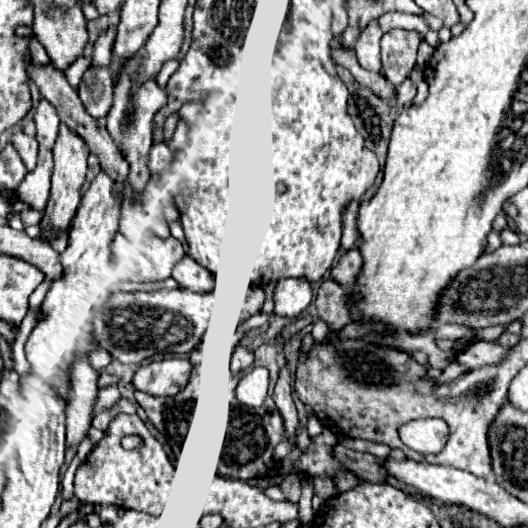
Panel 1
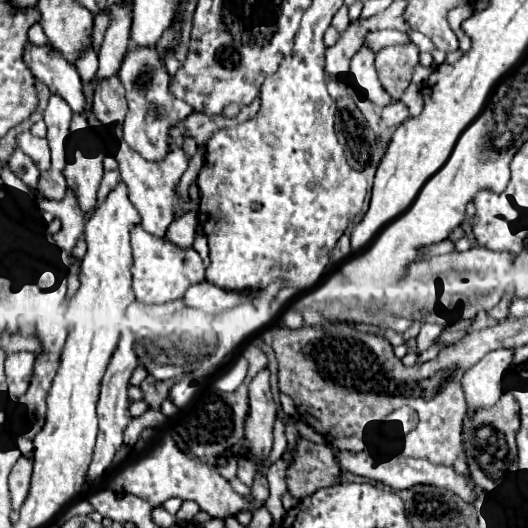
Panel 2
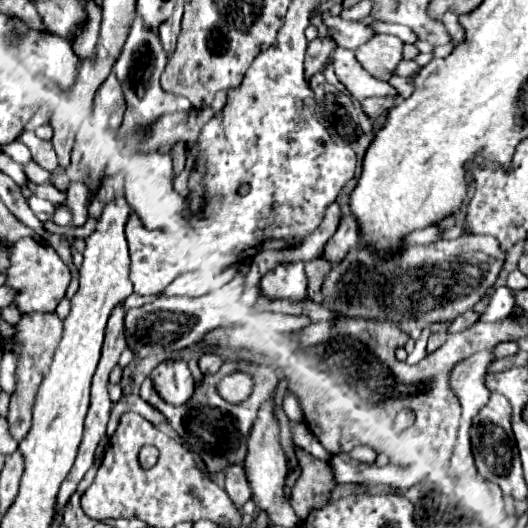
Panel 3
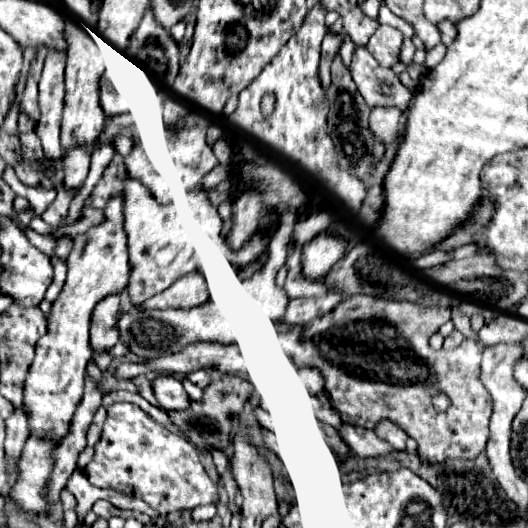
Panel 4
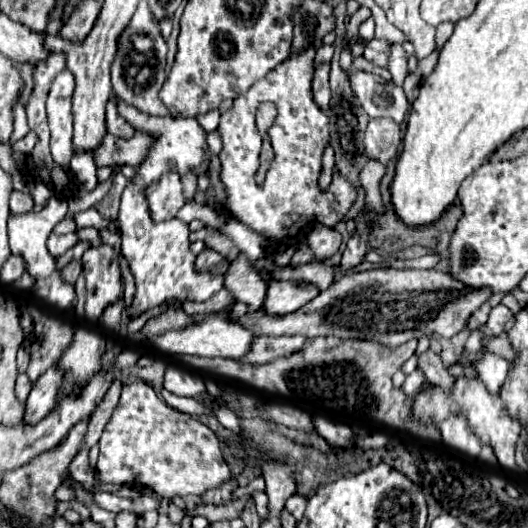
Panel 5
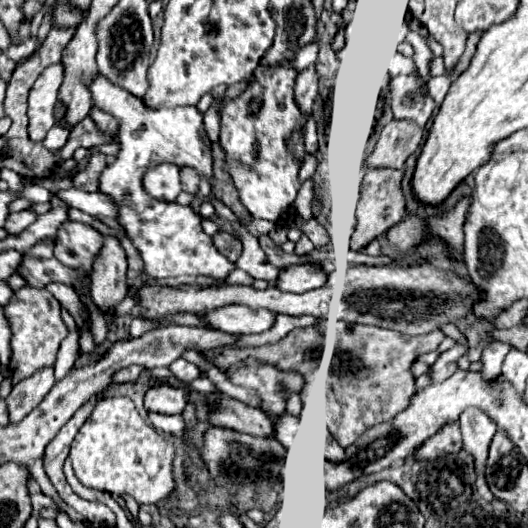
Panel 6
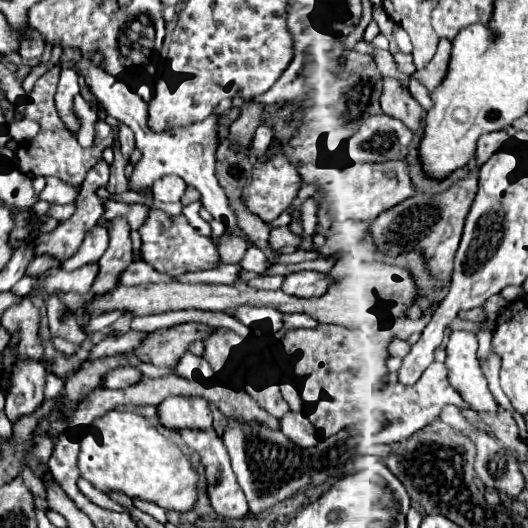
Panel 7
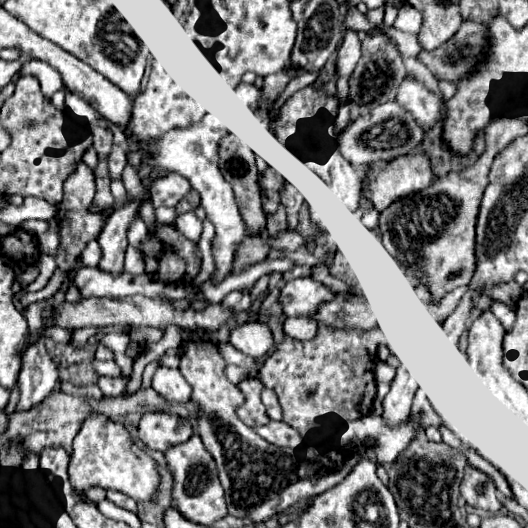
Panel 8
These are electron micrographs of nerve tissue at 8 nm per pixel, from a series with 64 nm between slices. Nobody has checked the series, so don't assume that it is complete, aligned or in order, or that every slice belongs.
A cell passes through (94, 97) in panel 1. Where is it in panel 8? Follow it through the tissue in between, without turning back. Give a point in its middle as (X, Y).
(118, 158)

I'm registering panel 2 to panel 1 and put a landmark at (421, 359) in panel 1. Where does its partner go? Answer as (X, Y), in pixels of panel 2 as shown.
(393, 353)

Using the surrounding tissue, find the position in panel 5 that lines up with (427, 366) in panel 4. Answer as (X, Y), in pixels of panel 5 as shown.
(391, 406)

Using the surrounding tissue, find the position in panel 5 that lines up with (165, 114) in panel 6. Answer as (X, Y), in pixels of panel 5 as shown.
(176, 127)

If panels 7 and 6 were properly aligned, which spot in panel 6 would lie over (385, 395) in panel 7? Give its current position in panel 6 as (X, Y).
(407, 407)

